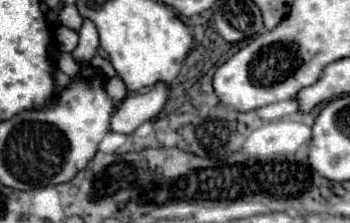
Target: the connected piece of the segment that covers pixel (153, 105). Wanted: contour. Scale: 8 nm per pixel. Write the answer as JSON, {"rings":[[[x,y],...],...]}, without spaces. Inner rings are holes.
{"rings":[[[158,82],[152,87],[145,87],[142,93],[130,93],[122,105],[112,113],[110,129],[114,133],[134,133],[142,123],[152,121],[164,107],[168,99],[168,85]]]}

